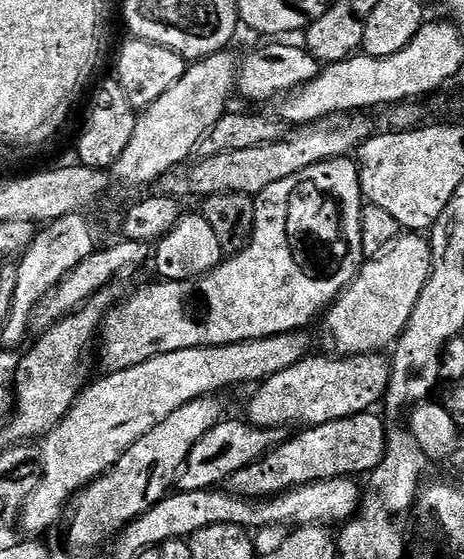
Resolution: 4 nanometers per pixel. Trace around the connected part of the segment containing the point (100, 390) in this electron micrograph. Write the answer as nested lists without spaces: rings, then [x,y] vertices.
[[[307,330],[291,331],[285,335],[275,335],[265,339],[251,339],[230,345],[217,347],[195,347],[194,349],[178,349],[174,353],[162,353],[150,357],[124,371],[114,371],[105,374],[105,379],[89,382],[80,392],[75,405],[68,411],[68,415],[57,427],[52,428],[42,439],[44,453],[44,474],[40,476],[38,485],[28,495],[24,509],[20,512],[19,526],[28,531],[44,531],[52,526],[64,507],[64,502],[71,500],[77,491],[93,479],[112,470],[116,463],[123,458],[130,445],[138,441],[154,425],[166,421],[174,409],[182,409],[190,401],[203,395],[216,395],[235,383],[259,384],[274,373],[282,373],[282,369],[290,369],[298,361],[307,359],[313,350],[312,339]]]

